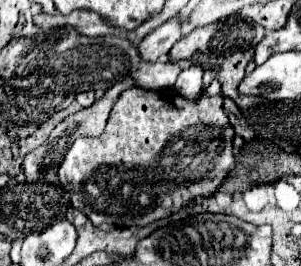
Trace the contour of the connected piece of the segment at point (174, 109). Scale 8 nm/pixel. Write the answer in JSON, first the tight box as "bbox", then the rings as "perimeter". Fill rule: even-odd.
{"bbox":[58,87,234,227],"perimeter":[[[132,87],[120,93],[100,137],[80,137],[72,143],[58,169],[58,177],[62,187],[70,193],[72,207],[88,215],[90,221],[118,221],[118,227],[144,227],[180,211],[196,197],[216,193],[220,183],[234,169],[232,139],[234,129],[222,109],[220,95],[184,99],[172,89],[146,91]]]}

